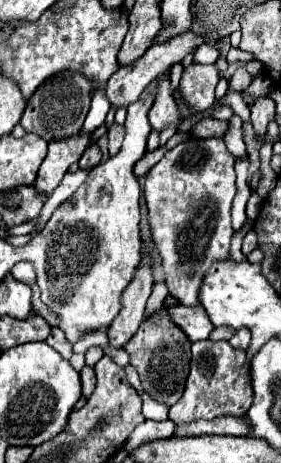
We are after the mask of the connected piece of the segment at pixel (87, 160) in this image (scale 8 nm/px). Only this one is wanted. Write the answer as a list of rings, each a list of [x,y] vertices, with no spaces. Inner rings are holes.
[[[90,145],[90,147],[84,151],[84,155],[80,157],[78,165],[80,165],[80,169],[92,169],[92,167],[96,167],[96,165],[100,163],[100,159],[102,159],[102,153],[100,153],[98,145]]]

